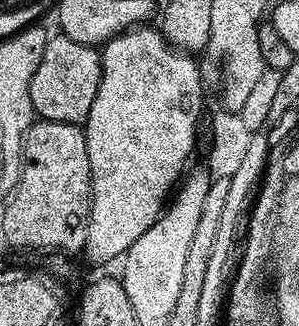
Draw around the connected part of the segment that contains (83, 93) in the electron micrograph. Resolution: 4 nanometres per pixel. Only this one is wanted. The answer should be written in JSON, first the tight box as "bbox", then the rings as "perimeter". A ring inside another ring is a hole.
{"bbox":[32,34,102,124],"perimeter":[[[64,34],[47,38],[44,57],[40,57],[40,65],[32,77],[32,105],[35,116],[51,119],[61,123],[85,124],[88,113],[92,109],[92,101],[96,101],[96,89],[100,89],[102,76],[102,56],[97,46],[80,41],[72,41]]]}

